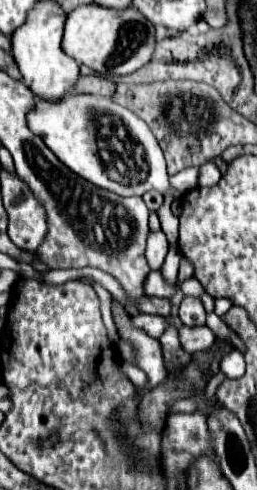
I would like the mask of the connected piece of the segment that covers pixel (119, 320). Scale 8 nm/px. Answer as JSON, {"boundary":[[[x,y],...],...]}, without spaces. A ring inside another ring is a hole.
{"boundary":[[[116,298],[113,299],[111,311],[120,338],[134,346],[134,358],[136,358],[138,368],[146,372],[148,382],[152,384],[152,388],[156,388],[160,382],[166,380],[160,342],[150,338],[148,334],[144,334],[136,326],[132,326],[129,317],[125,316],[123,305]]]}

